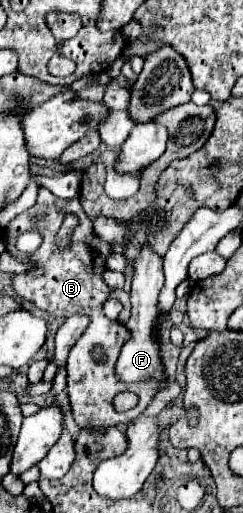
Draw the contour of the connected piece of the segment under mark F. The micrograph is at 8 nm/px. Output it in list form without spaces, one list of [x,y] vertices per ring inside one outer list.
[[[148,247],[142,249],[138,259],[134,259],[134,279],[132,279],[132,313],[126,323],[126,329],[130,333],[130,339],[122,345],[120,357],[116,361],[116,375],[124,383],[142,383],[142,381],[154,381],[158,385],[158,391],[162,389],[166,381],[164,361],[162,361],[162,341],[160,341],[160,329],[158,319],[162,315],[162,309],[158,307],[158,295],[162,291],[162,257],[150,251]]]

